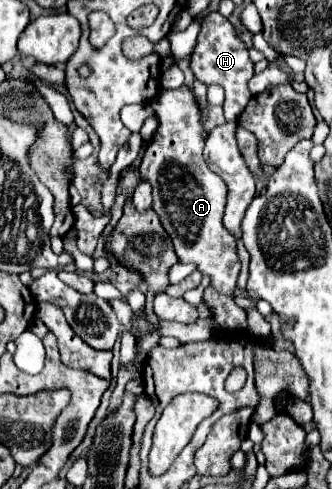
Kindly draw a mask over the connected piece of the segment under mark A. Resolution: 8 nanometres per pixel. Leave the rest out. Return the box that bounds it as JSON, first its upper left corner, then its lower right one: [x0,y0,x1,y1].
[140,86,246,332]

